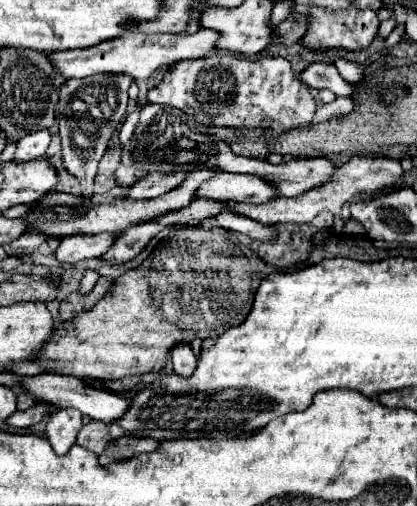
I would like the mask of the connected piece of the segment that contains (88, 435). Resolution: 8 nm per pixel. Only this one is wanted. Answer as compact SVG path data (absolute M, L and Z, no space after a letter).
M90 420L88 424L82 426L76 444L84 446L84 448L96 452L96 454L102 454L102 450L106 448L106 444L110 440L112 440L112 436L108 434L106 424L104 422L98 422L98 420Z

